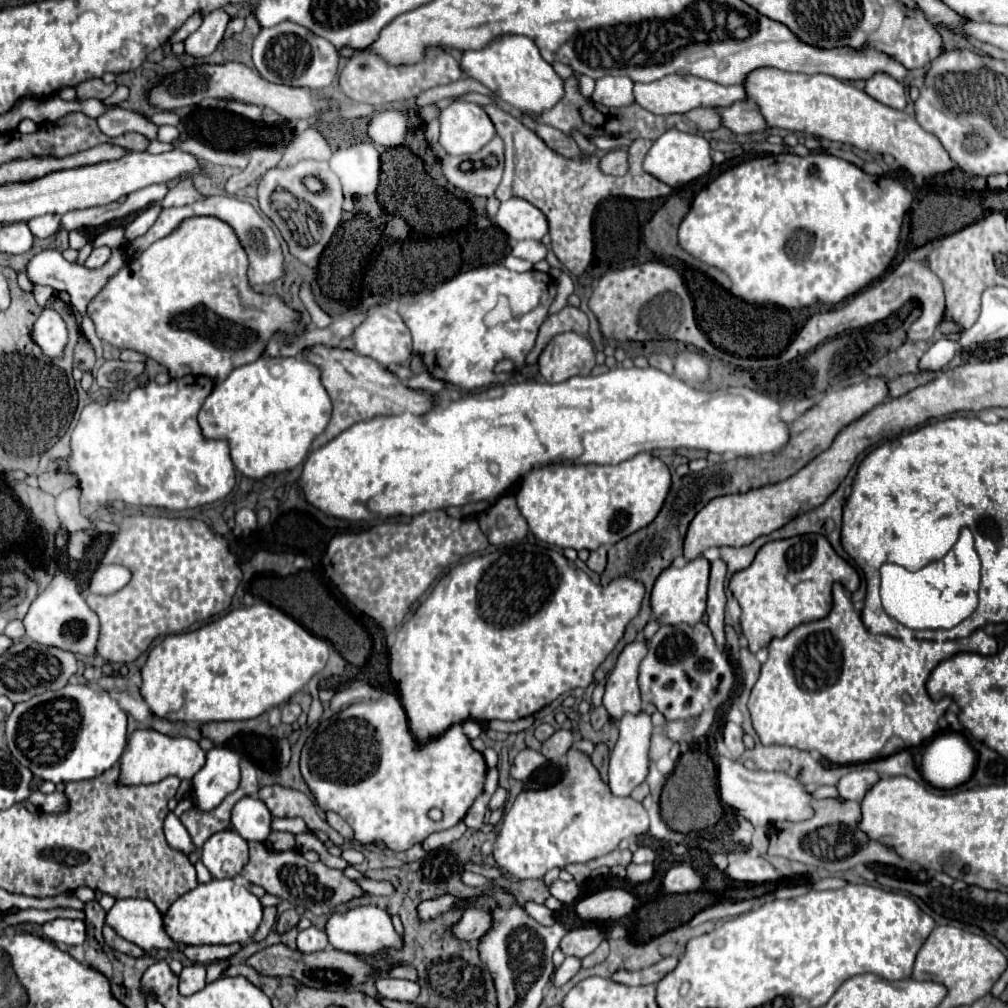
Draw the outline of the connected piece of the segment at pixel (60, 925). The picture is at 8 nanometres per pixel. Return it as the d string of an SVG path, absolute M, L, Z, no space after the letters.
M54 919L54 921L42 925L42 935L60 947L72 947L72 945L84 943L86 927L84 927L84 921Z

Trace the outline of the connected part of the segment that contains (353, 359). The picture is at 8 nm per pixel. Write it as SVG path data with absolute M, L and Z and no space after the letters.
M316 345L306 353L306 359L320 367L322 383L334 405L332 419L330 419L324 435L320 435L314 441L314 449L332 441L332 437L336 437L336 433L342 433L344 429L348 429L348 425L354 425L356 421L366 421L376 415L392 415L392 413L404 413L404 411L426 413L432 407L432 399L434 399L432 393L414 391L414 389L406 387L402 381L398 381L390 371L386 371L380 363L376 363L370 357L356 355L354 351L328 349L328 347Z

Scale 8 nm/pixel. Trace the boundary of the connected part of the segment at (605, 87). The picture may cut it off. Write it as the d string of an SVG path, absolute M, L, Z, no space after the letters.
M604 75L596 79L596 89L594 89L592 99L596 103L604 103L606 107L626 107L634 103L632 87L634 83L628 77Z

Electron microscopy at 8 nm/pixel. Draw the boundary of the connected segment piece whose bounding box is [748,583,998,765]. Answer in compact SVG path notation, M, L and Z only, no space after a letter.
M834 583L832 599L834 607L828 617L798 625L786 637L772 639L768 645L768 661L762 665L760 677L748 699L752 727L762 745L788 745L802 751L816 749L822 757L838 765L854 765L888 757L896 753L896 737L904 747L916 747L938 732L938 720L952 703L950 697L944 697L940 703L930 699L926 691L930 671L954 653L972 651L994 655L998 647L996 639L986 635L982 629L974 631L964 641L902 641L888 635L872 635L862 625L860 615L854 611L852 601L846 597L840 583Z

